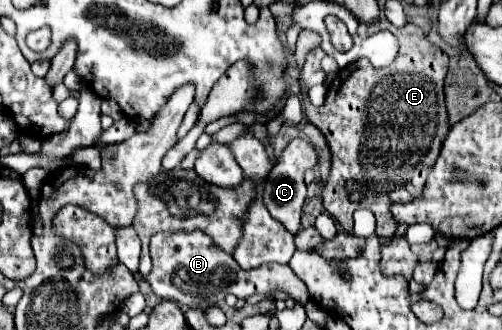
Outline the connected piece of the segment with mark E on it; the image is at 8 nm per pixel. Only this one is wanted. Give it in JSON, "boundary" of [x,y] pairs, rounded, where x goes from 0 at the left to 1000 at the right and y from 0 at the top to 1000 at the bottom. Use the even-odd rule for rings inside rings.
{"boundary":[[[755,64],[755,94],[759,88],[775,88],[783,106],[791,106],[791,118],[795,118],[795,136],[799,136],[799,148],[795,148],[795,167],[791,167],[791,179],[787,179],[787,191],[783,197],[775,197],[775,203],[763,203],[763,221],[755,221],[755,209],[747,209],[747,203],[739,203],[739,191],[731,185],[731,179],[715,179],[715,185],[707,185],[707,191],[699,191],[699,197],[691,197],[691,203],[683,203],[675,221],[671,221],[671,233],[659,245],[659,258],[655,258],[655,276],[651,276],[651,294],[647,294],[647,312],[639,318],[639,324],[627,324],[627,318],[620,318],[620,306],[616,306],[616,294],[612,294],[612,276],[604,270],[604,324],[608,324],[608,348],[616,355],[616,367],[624,373],[624,379],[631,379],[635,391],[639,391],[639,403],[651,415],[651,433],[655,433],[655,445],[659,445],[659,464],[663,464],[663,500],[659,500],[659,524],[655,524],[655,548],[647,555],[647,567],[643,567],[643,621],[647,621],[647,633],[671,664],[671,676],[687,694],[687,700],[699,700],[703,694],[703,645],[711,639],[711,633],[735,633],[735,639],[743,639],[747,645],[747,658],[751,658],[751,712],[755,718],[771,718],[771,724],[779,724],[783,712],[787,712],[787,694],[791,694],[791,676],[787,676],[787,664],[783,664],[783,652],[779,652],[779,621],[783,615],[819,615],[819,609],[827,609],[831,597],[839,597],[839,585],[843,585],[843,561],[847,561],[847,542],[851,542],[851,530],[859,524],[859,506],[867,500],[867,488],[871,488],[871,476],[875,476],[875,458],[878,458],[878,433],[882,433],[882,421],[890,415],[890,397],[894,397],[894,355],[890,355],[890,318],[886,318],[886,227],[890,227],[890,197],[894,197],[894,173],[871,142],[871,136],[863,136],[851,112],[847,112],[847,100],[835,88],[835,82],[827,82],[827,76],[819,76],[819,70],[811,70],[807,82],[799,82],[799,88],[791,88],[787,76],[779,76],[775,64]],[[735,294],[739,300],[755,300],[755,312],[731,312],[735,306]]]}

